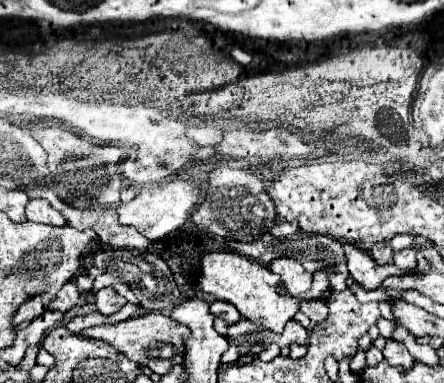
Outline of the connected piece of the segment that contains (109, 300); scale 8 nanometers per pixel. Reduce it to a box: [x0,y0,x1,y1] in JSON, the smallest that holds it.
[95,287,127,315]

